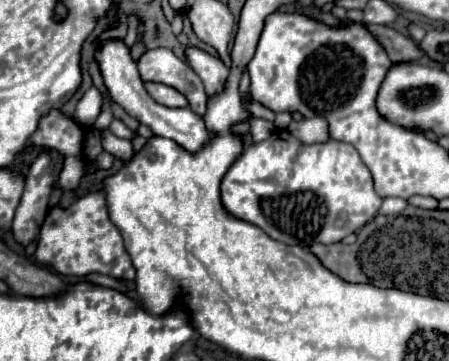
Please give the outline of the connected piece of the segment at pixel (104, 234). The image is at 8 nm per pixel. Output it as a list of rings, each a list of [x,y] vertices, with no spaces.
[[[88,193],[86,197],[78,199],[78,205],[70,205],[68,209],[56,207],[46,215],[36,249],[36,261],[54,267],[62,275],[76,277],[104,273],[116,279],[132,279],[136,273],[128,253],[124,253],[120,231],[108,221],[108,211],[104,201],[100,201],[100,193]]]

